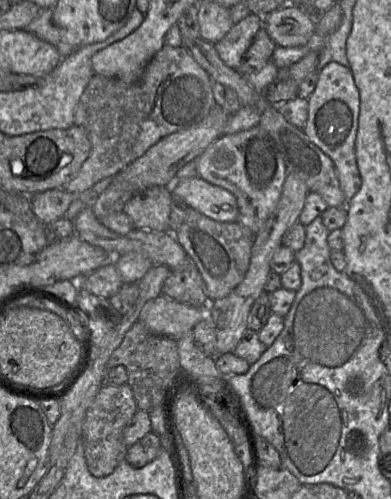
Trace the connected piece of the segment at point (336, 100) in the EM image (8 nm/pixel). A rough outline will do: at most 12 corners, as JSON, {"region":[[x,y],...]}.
{"region":[[348,66],[319,72],[302,128],[333,162],[346,201],[355,156],[359,90]]}

